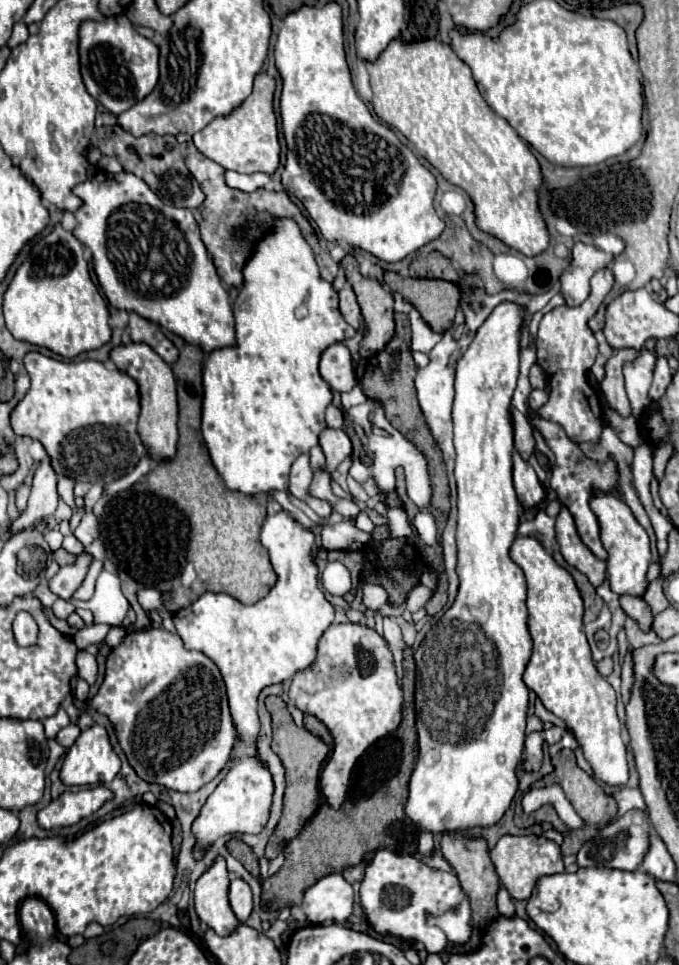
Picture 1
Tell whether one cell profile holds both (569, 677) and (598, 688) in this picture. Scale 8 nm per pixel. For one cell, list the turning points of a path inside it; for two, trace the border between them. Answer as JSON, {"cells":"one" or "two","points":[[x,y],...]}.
{"cells":"one","points":[[599,687]]}

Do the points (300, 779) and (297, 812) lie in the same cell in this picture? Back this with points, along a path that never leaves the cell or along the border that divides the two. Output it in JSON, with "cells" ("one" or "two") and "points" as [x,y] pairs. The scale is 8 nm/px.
{"cells":"one","points":[[299,796]]}

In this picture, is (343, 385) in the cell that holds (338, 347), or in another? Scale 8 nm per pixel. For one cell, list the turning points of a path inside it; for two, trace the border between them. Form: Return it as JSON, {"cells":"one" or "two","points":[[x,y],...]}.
{"cells":"one","points":[[347,368]]}

